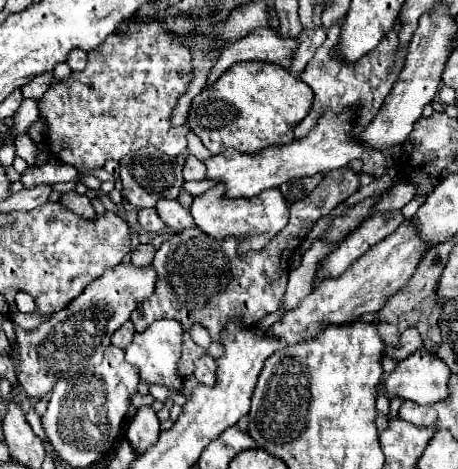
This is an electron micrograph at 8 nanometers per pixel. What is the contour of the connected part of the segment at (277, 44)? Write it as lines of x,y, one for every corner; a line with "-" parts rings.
256,27
246,37
222,49
220,59
216,61
208,77
208,85
212,85
226,69
240,61
264,61
290,69
292,55
298,45
300,43
296,37
282,37
278,31
270,27

